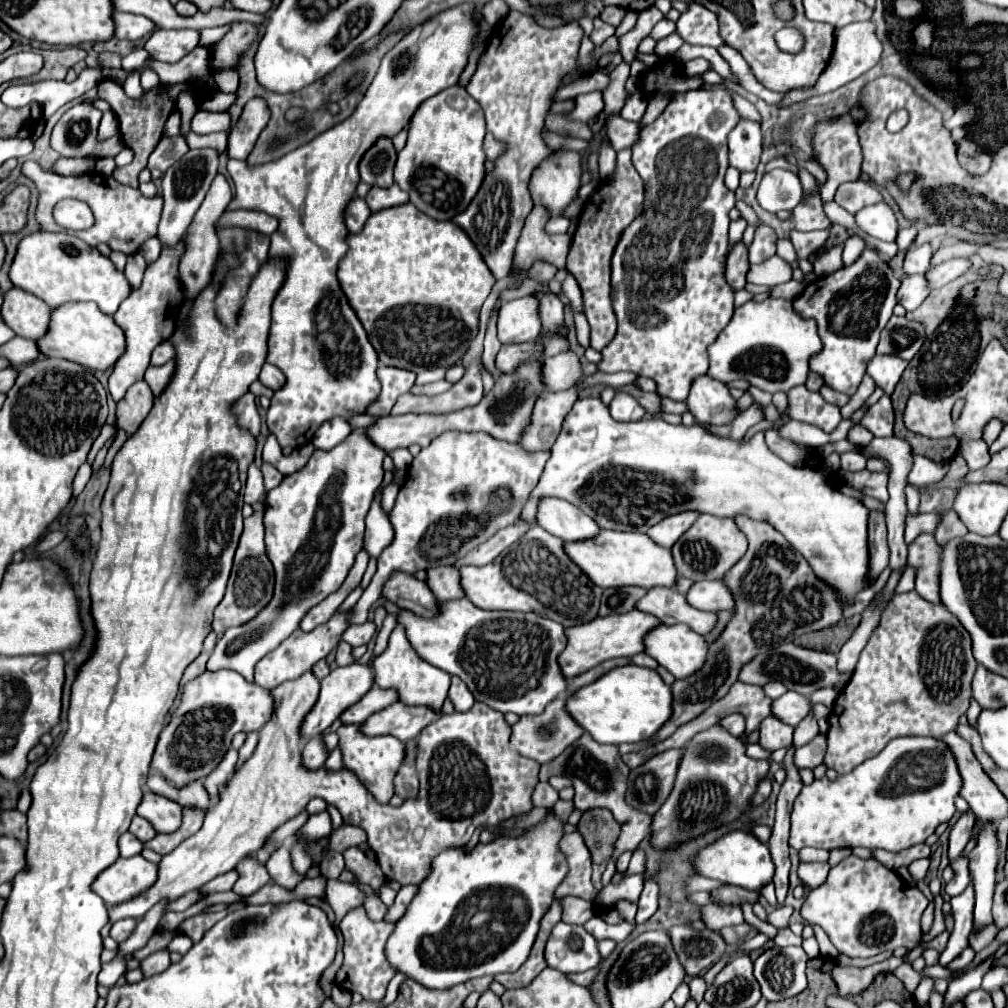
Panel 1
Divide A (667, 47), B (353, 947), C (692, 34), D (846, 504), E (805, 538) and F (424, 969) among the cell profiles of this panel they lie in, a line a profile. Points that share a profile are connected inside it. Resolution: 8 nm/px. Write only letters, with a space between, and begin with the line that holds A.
A
B
C
D E
F

